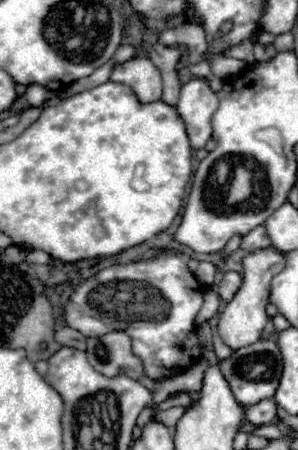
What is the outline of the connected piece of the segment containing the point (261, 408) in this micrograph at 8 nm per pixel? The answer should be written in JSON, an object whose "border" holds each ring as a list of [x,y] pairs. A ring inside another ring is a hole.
{"border":[[[262,400],[262,402],[246,408],[246,420],[250,424],[254,424],[254,426],[270,424],[270,422],[274,422],[274,418],[276,418],[276,404],[274,404],[274,400]]]}

